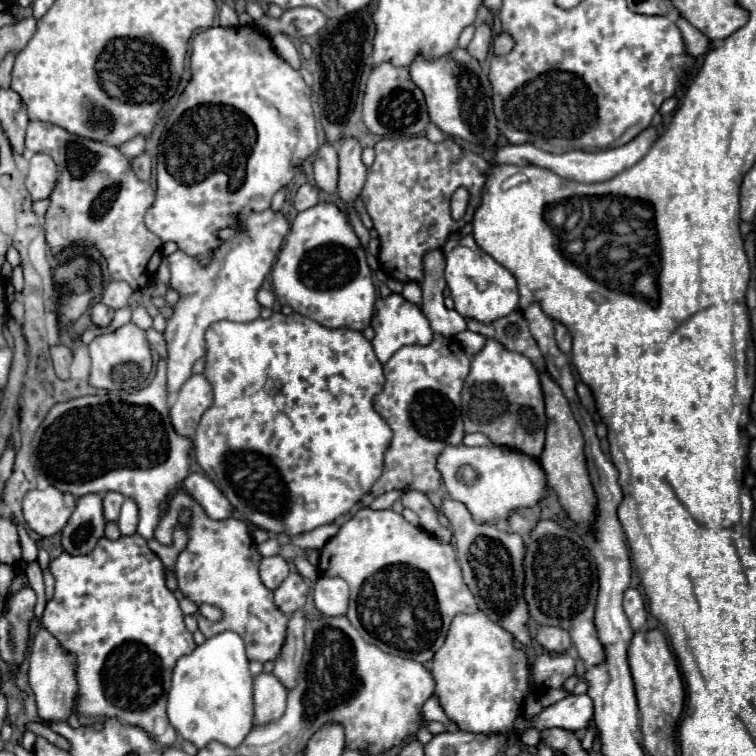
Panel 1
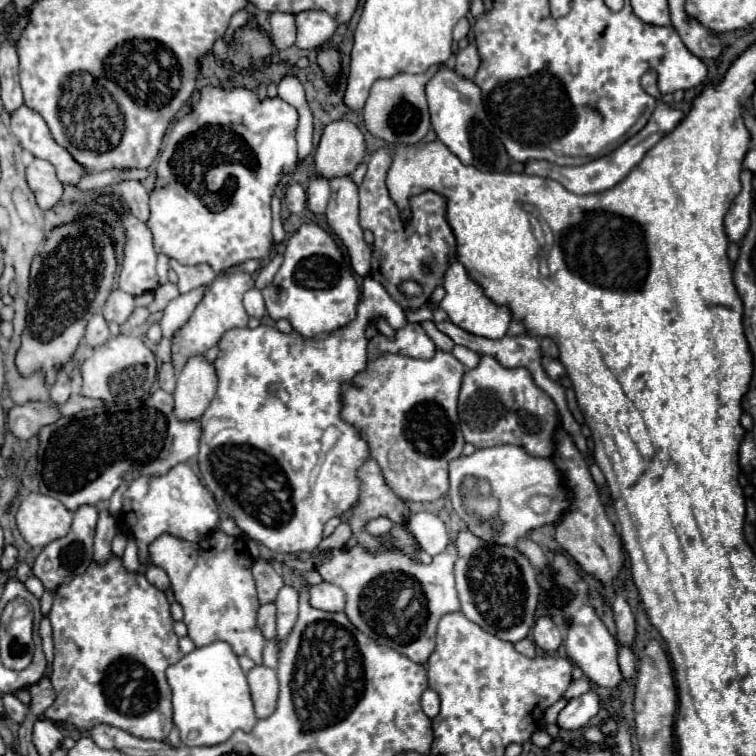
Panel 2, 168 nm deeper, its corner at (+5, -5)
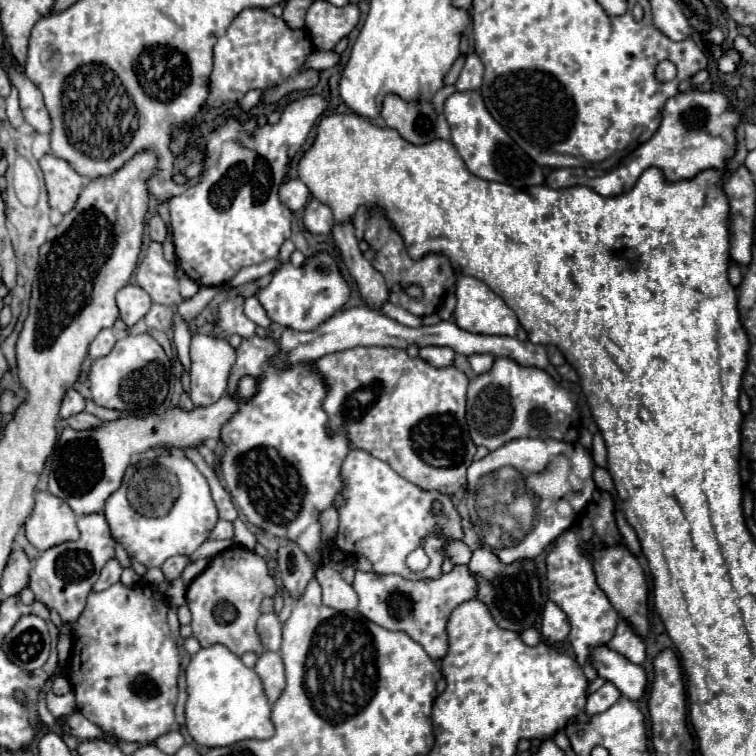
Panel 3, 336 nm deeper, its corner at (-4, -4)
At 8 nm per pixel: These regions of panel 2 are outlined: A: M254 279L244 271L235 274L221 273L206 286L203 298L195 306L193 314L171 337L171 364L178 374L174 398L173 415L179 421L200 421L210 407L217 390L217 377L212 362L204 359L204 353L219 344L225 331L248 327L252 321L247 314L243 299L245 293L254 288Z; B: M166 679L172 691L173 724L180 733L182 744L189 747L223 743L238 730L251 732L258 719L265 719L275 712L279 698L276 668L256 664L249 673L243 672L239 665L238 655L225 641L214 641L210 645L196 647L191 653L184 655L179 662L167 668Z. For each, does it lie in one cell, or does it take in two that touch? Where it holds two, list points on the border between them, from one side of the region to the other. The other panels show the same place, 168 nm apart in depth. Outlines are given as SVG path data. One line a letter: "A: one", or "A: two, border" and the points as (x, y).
A: two, border (203, 356), (193, 356), (182, 367), (180, 374)
B: two, border (246, 673), (245, 676), (254, 714), (258, 718)

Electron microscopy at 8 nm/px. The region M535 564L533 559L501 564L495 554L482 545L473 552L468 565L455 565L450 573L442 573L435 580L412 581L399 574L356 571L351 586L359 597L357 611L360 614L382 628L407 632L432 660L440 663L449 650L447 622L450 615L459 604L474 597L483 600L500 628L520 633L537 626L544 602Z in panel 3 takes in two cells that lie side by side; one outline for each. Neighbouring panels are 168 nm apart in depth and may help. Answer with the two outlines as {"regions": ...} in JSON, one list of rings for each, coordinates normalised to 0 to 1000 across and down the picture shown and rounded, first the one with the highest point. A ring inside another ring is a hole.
{"regions":[[[[639,721],[626,730],[618,749],[632,771],[628,791],[639,794],[646,802],[661,831],[688,837],[696,831],[710,828],[718,811],[720,796],[714,787],[718,778],[710,762],[708,746],[709,741],[705,739],[683,741],[671,747],[663,746],[655,733]]],[[[602,747],[595,758],[575,767],[545,769],[528,759],[500,759],[471,755],[468,776],[475,790],[472,808],[500,828],[519,835],[538,836],[557,852],[566,868],[582,877],[594,860],[591,823],[606,803],[631,787],[632,771],[618,747]]]]}

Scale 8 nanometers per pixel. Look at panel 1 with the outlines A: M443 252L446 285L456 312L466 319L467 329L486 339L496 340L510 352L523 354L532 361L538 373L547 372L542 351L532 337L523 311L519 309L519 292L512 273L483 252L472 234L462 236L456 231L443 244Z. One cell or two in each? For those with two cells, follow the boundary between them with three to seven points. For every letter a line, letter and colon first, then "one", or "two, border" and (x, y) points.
A: two, border (519, 309), (515, 309), (504, 317), (489, 323), (473, 318), (466, 319)

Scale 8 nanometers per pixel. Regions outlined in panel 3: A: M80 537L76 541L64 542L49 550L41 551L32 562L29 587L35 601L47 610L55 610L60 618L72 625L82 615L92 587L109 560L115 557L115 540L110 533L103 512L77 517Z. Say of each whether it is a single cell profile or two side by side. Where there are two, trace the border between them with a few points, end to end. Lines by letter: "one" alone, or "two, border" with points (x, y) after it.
A: one

